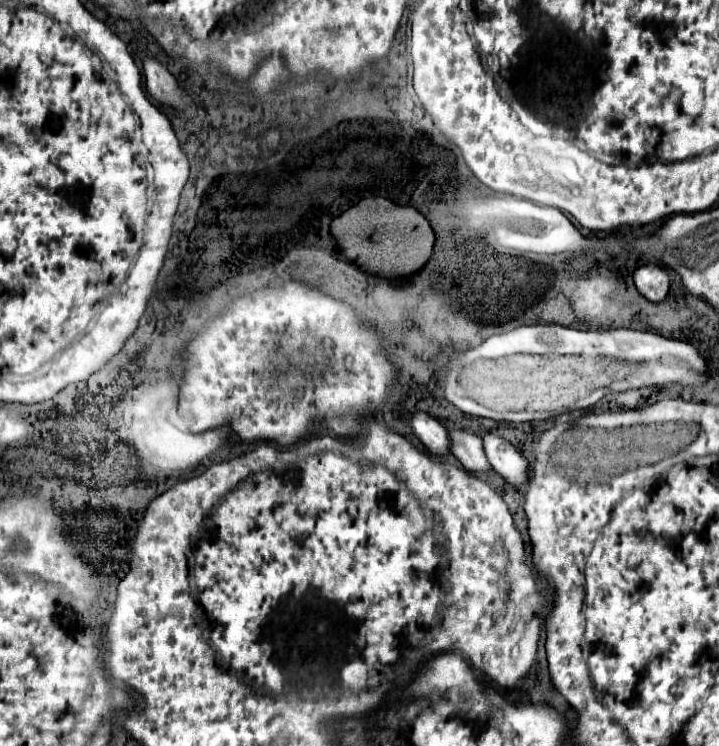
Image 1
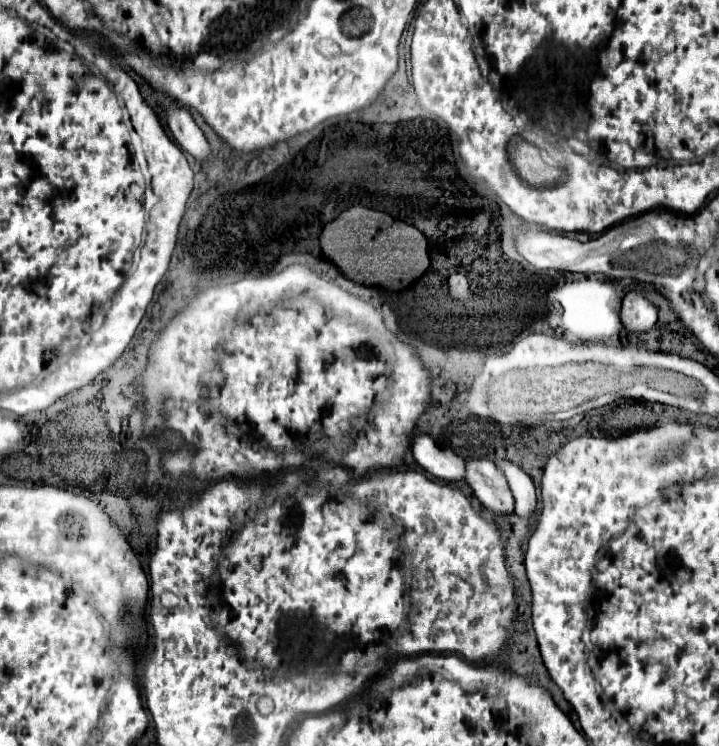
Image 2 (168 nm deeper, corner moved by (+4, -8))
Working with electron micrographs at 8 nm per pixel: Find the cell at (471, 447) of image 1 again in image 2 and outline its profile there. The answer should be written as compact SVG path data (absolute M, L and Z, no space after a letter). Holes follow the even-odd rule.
M466 460L466 482L474 490L474 496L484 508L494 514L512 514L514 496L504 474L494 466L492 460Z

